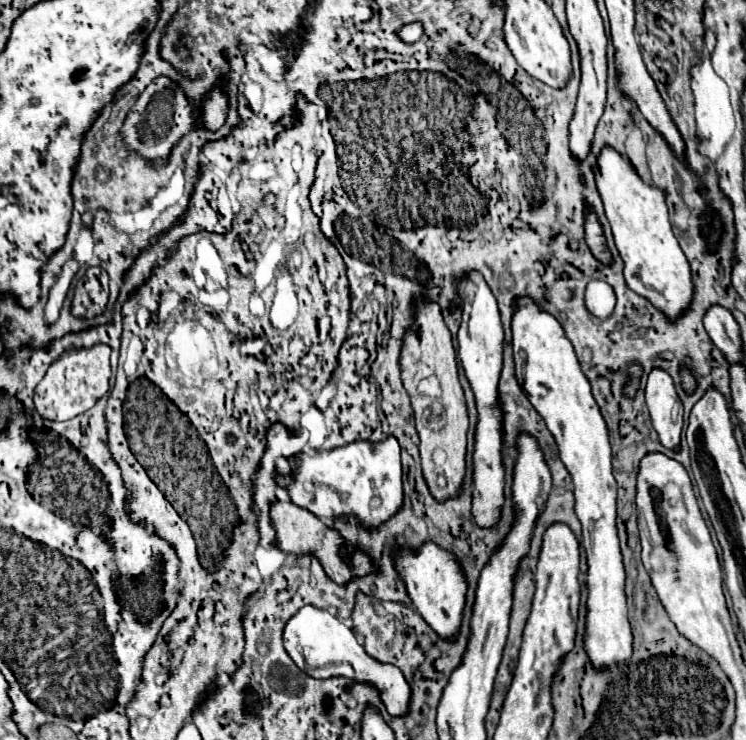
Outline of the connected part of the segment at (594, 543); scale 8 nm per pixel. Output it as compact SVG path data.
M531 298L517 300L517 312L511 322L513 328L513 356L517 366L517 380L523 386L525 394L529 396L533 408L543 416L547 428L557 440L559 454L567 470L573 478L573 494L575 494L575 512L583 526L583 548L587 552L589 572L587 572L587 632L585 632L585 650L595 668L607 668L611 664L619 664L631 658L631 628L627 620L627 604L625 604L625 570L621 562L619 538L615 528L615 498L617 498L617 484L611 472L611 446L605 420L599 412L599 406L591 394L591 384L581 372L581 366L575 358L571 342L565 338L561 324L555 316L541 312L541 308Z

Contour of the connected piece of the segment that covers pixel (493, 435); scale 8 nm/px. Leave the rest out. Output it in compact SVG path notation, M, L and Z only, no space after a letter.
M471 272L459 284L459 296L463 300L463 322L459 328L459 358L465 376L471 384L477 404L477 424L473 442L473 490L471 490L471 514L477 526L495 526L501 518L505 502L505 468L503 468L503 410L499 402L497 382L503 368L503 326L499 318L497 300L479 272Z

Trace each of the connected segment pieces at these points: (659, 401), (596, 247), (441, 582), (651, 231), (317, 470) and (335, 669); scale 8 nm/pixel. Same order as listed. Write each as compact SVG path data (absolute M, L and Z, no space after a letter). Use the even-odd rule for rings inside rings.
M653 368L649 372L645 384L645 402L661 444L677 452L681 448L683 404L675 392L671 376L665 370Z
M585 206L583 210L583 216L585 216L585 242L591 250L591 254L601 262L601 264L607 264L613 262L613 258L609 258L609 248L607 248L607 240L605 240L605 234L603 234L603 226L599 222L599 216L597 212L593 212L591 206Z
M425 542L425 546L419 550L419 554L413 554L411 550L399 550L395 558L397 570L401 578L407 584L409 598L421 618L445 640L455 640L461 628L463 620L463 608L467 598L467 578L461 570L461 564L457 562L457 556L451 550L445 550L433 542Z
M603 148L597 160L597 188L611 222L617 250L625 262L625 282L639 296L647 298L669 320L677 320L691 306L693 282L689 262L671 232L665 194L645 184L631 162L611 148Z
M389 436L385 442L353 442L317 456L299 454L289 460L291 472L287 476L287 492L291 502L313 512L323 522L333 522L343 516L355 516L365 530L385 524L403 502L399 442ZM299 468L299 476L295 470Z
M303 606L283 630L283 644L293 662L313 678L331 678L331 676L347 676L357 682L369 682L379 690L379 698L391 716L405 716L409 712L411 690L397 666L389 666L385 662L377 662L369 658L365 648L357 642L351 628L347 628L341 620L337 620L327 610L315 606Z

